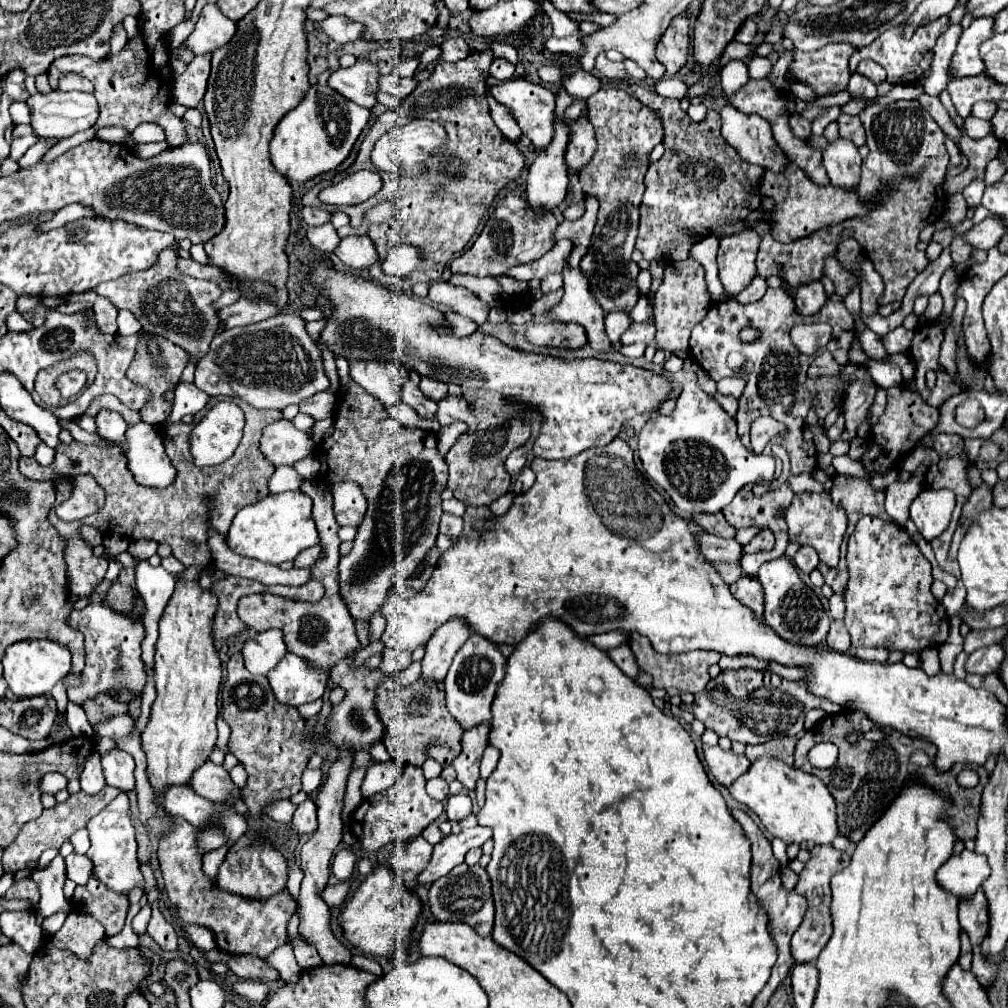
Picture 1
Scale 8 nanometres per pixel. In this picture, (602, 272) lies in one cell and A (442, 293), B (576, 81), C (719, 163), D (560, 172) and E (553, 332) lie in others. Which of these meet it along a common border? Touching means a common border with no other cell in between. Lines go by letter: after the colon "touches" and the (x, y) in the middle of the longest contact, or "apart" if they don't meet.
A: apart
B: touches (594, 93)
C: touches (650, 109)
D: touches (587, 107)
E: apart

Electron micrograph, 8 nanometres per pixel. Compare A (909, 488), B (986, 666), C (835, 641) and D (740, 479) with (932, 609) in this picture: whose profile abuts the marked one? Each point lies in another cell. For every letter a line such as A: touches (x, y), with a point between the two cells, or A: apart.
A: touches (897, 523)
B: apart
C: touches (848, 633)
D: apart

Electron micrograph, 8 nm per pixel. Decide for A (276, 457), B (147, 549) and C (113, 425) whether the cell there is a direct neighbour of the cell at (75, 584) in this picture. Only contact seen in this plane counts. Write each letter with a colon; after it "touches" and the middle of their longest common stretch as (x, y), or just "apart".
A: touches (259, 443)
B: touches (146, 539)
C: touches (115, 441)

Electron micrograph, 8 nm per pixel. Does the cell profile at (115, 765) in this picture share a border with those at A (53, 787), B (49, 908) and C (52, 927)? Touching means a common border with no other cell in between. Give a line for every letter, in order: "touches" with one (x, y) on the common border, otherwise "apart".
A: apart
B: apart
C: apart

